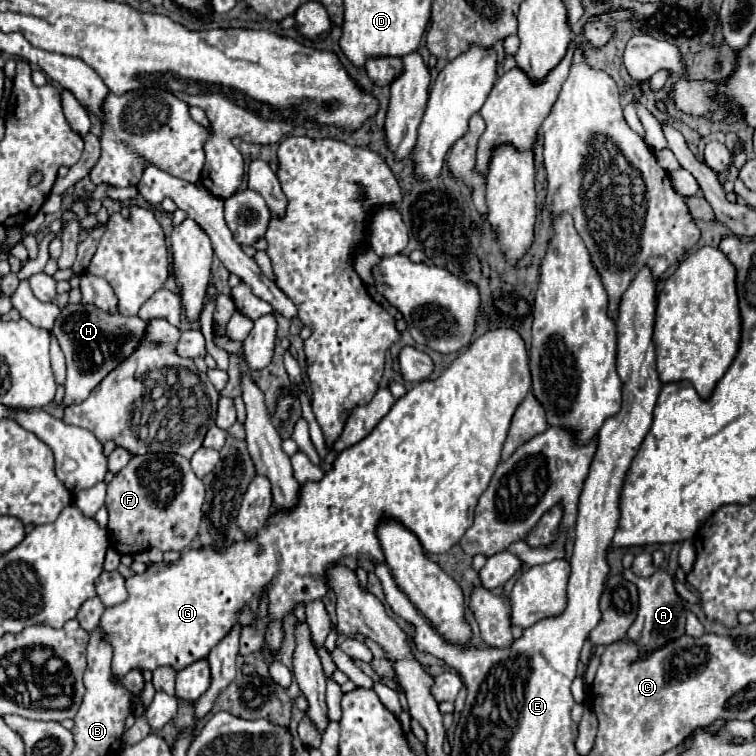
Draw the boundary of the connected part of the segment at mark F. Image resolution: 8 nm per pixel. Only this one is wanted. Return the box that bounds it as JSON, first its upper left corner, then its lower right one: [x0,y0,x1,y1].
[105,453,205,555]

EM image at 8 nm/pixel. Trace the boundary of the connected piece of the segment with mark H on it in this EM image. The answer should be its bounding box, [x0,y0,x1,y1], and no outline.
[51,303,147,405]

